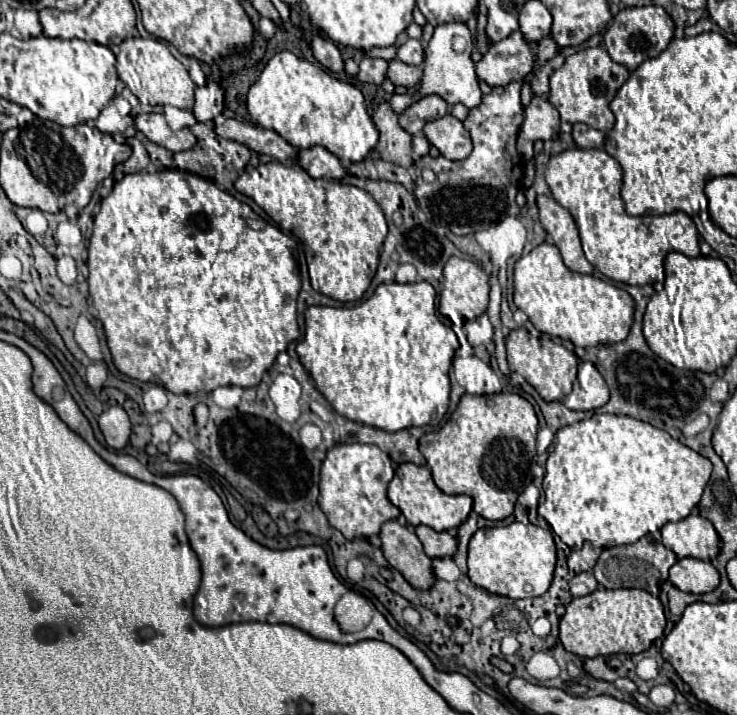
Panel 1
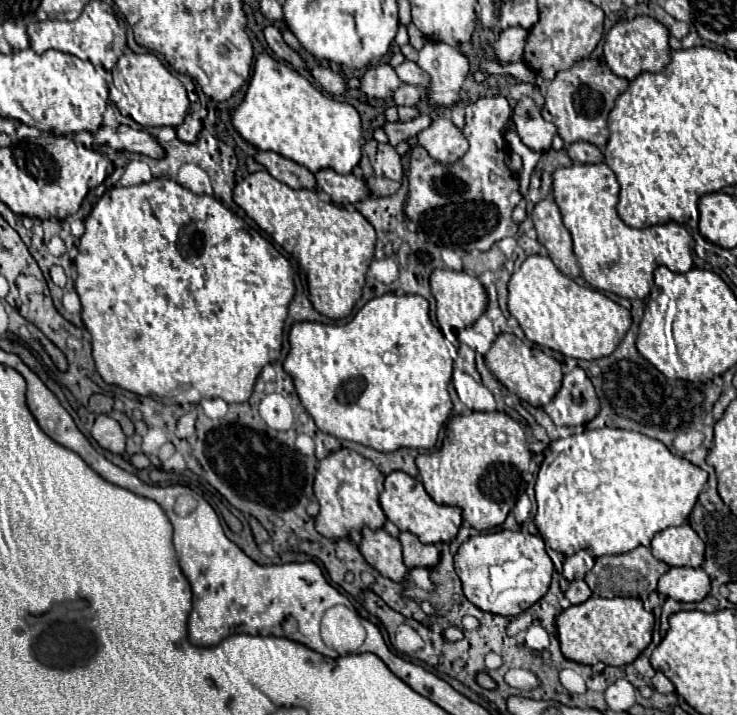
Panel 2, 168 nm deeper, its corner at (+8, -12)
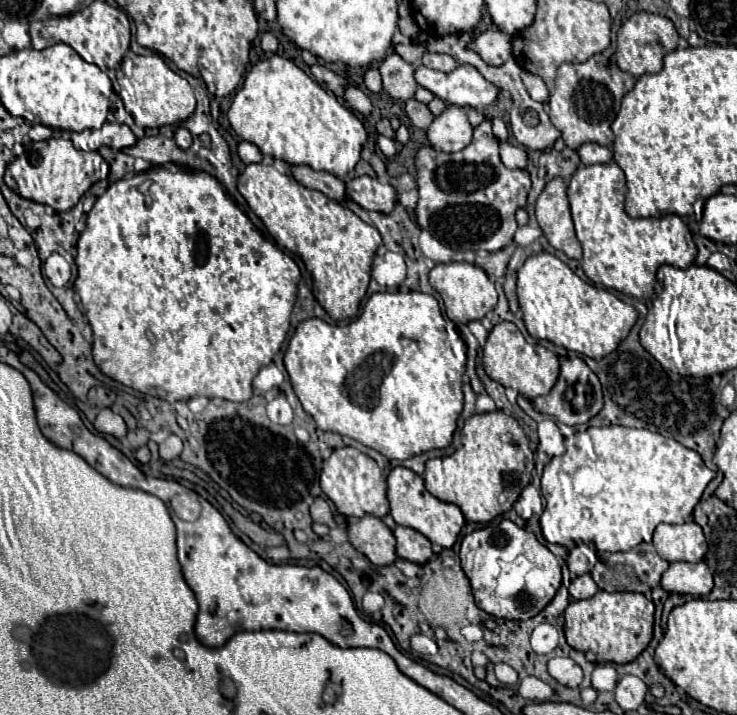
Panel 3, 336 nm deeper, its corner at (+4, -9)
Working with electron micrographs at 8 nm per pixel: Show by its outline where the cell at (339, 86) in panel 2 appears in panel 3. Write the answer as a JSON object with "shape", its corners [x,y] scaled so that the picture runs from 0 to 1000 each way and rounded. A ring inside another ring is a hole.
{"shape":[[[471,122],[471,127],[468,127],[468,141],[474,144],[474,150],[479,152],[479,155],[484,155],[484,158],[490,158],[490,161],[503,161],[503,155],[506,155],[506,147],[503,147],[503,141],[501,141],[501,136],[493,130],[493,127],[487,127],[484,122]]]}

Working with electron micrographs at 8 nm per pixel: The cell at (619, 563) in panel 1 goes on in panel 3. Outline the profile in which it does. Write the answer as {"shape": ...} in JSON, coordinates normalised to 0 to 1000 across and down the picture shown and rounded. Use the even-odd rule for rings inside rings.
{"shape":[[[867,759],[856,771],[848,773],[810,773],[810,790],[802,799],[802,807],[818,827],[864,827],[878,829],[894,818],[900,799],[908,793],[902,782],[897,782],[883,759]]]}

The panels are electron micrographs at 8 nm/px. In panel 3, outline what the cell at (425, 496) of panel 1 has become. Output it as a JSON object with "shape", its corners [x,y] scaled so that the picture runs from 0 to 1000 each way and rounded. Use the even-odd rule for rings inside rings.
{"shape":[[[536,653],[528,667],[525,667],[525,695],[531,703],[531,723],[536,726],[539,734],[547,737],[558,737],[569,745],[574,745],[585,759],[593,759],[604,768],[612,768],[623,751],[626,737],[631,734],[631,723],[626,717],[626,712],[620,706],[596,701],[593,695],[588,695],[577,678],[574,670],[560,662],[552,653]]]}

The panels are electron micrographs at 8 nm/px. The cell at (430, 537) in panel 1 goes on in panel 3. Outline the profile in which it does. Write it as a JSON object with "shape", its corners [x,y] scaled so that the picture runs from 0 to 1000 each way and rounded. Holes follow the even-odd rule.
{"shape":[[[539,734],[539,737],[533,740],[533,748],[536,748],[536,754],[539,754],[539,776],[541,776],[544,782],[552,782],[552,785],[558,785],[558,787],[574,790],[577,785],[582,785],[582,782],[588,779],[582,754],[574,751],[571,745],[566,745],[563,740]]]}

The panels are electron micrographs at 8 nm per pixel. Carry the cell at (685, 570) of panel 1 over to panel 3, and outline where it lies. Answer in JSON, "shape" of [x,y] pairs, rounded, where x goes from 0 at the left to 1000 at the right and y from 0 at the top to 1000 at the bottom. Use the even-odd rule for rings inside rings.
{"shape":[[[919,785],[919,787],[910,787],[908,796],[900,801],[897,821],[905,829],[957,835],[967,824],[967,807],[957,785],[948,785],[948,787]]]}

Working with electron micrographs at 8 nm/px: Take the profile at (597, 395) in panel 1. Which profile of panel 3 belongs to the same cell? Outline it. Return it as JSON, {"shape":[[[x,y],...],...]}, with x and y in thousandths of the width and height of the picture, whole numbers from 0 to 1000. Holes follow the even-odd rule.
{"shape":[[[767,499],[767,502],[761,502],[758,530],[750,538],[750,544],[737,555],[726,555],[720,564],[723,564],[726,575],[748,580],[748,583],[756,583],[756,589],[761,589],[767,594],[796,592],[818,569],[815,536],[813,536],[813,527],[796,513],[796,508],[788,499]]]}

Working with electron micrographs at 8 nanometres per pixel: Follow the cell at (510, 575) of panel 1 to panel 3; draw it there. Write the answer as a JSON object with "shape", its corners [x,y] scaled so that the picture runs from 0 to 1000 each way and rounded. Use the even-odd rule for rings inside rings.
{"shape":[[[691,726],[669,729],[658,734],[655,740],[645,740],[642,745],[631,748],[626,757],[623,779],[626,779],[628,799],[639,813],[647,849],[677,866],[688,866],[688,869],[723,866],[729,857],[734,857],[748,843],[756,824],[761,821],[761,790],[756,779],[739,762],[734,762],[723,745],[701,737]]]}

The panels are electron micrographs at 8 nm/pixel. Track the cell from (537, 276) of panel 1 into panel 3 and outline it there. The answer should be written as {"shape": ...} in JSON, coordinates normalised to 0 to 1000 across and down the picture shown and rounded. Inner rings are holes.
{"shape":[[[739,351],[729,354],[729,357],[720,357],[710,368],[710,373],[704,376],[701,415],[704,415],[707,435],[710,435],[712,457],[715,457],[720,471],[742,474],[742,477],[748,477],[748,480],[753,480],[758,485],[767,485],[767,488],[775,488],[780,494],[796,497],[802,502],[818,502],[832,488],[837,488],[837,483],[853,469],[853,460],[864,449],[862,429],[856,429],[856,427],[845,424],[843,418],[837,418],[829,407],[810,404],[802,396],[786,390],[756,357],[748,357],[748,354],[739,354]]]}

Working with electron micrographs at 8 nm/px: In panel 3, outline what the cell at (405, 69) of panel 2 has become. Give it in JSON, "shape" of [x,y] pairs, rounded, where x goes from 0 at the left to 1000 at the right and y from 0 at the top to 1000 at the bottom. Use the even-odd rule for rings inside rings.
{"shape":[[[626,88],[620,97],[609,102],[598,102],[569,91],[563,108],[571,122],[582,124],[596,138],[623,150],[636,147],[642,152],[661,152],[674,141],[677,133],[677,122],[661,113],[636,88]]]}

